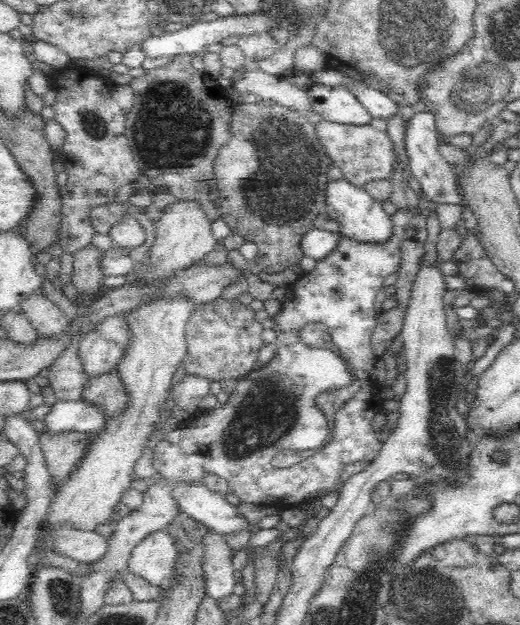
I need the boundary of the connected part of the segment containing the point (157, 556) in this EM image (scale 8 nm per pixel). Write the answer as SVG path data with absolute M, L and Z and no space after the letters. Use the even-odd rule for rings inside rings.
M167 529L152 532L150 536L142 540L133 550L128 560L127 571L137 576L142 576L149 584L159 588L166 585L169 578L174 574L175 560L179 556L175 546L174 535L169 534Z

